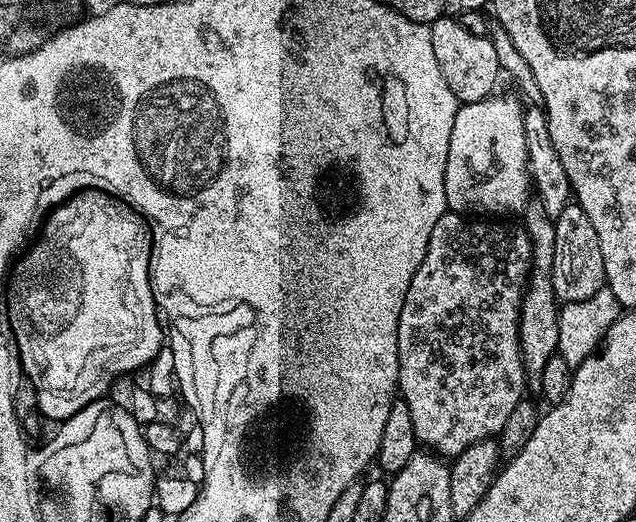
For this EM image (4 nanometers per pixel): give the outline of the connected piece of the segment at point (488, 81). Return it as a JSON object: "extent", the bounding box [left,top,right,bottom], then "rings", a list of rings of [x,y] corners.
{"extent":[429,16,503,104],"rings":[[[444,16],[429,25],[431,47],[435,49],[435,58],[439,62],[439,70],[443,70],[443,78],[447,86],[451,86],[451,94],[461,104],[470,104],[485,100],[494,95],[497,79],[503,73],[499,66],[499,58],[495,58],[495,46],[489,36],[471,34],[464,28],[460,19]]]}

